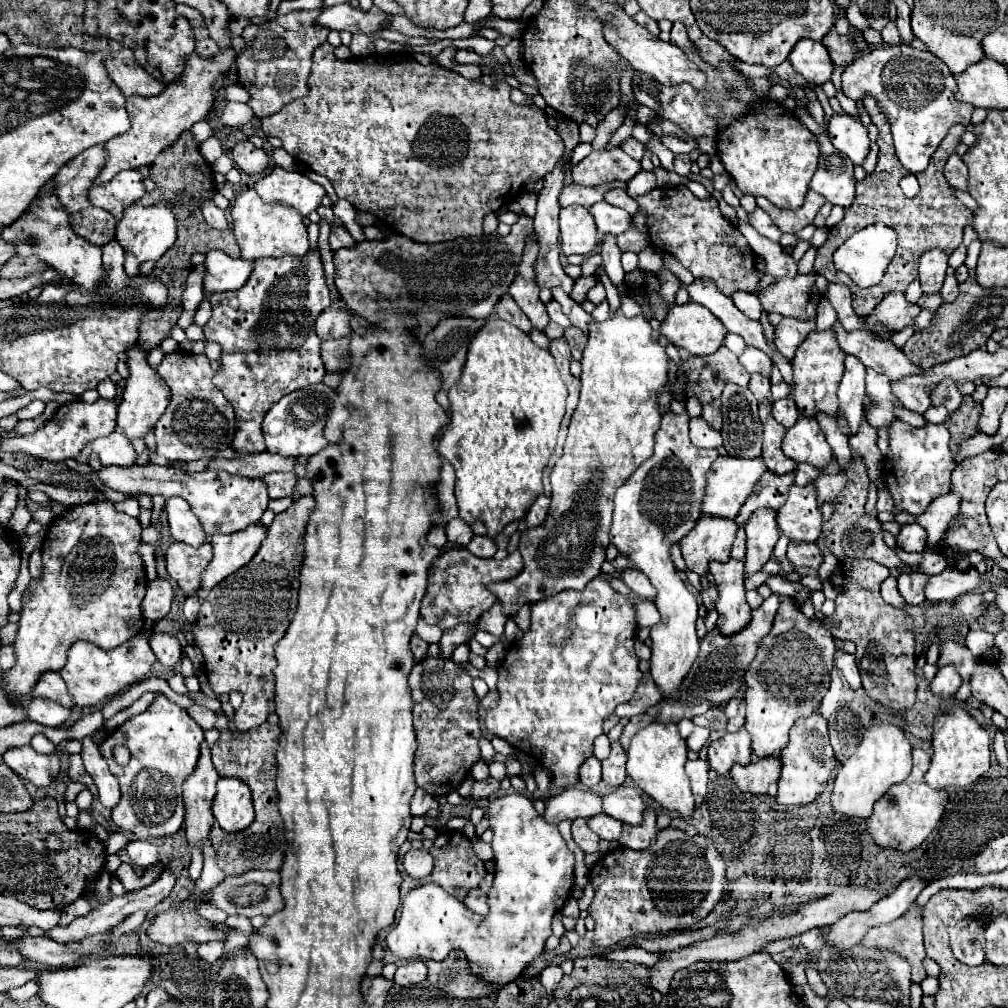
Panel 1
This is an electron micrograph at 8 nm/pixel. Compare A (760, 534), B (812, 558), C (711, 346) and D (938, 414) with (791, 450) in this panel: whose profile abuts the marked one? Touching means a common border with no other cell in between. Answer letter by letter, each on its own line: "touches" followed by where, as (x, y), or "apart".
A: apart
B: apart
C: apart
D: apart

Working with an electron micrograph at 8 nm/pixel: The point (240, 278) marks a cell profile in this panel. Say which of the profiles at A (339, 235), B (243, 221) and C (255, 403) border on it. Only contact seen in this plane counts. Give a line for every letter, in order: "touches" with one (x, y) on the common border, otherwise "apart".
A: apart
B: touches (247, 258)
C: touches (241, 286)

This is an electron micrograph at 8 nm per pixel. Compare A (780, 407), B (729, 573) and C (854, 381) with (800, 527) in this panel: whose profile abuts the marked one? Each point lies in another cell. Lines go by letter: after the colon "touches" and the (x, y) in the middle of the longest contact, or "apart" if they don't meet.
A: apart
B: apart
C: apart

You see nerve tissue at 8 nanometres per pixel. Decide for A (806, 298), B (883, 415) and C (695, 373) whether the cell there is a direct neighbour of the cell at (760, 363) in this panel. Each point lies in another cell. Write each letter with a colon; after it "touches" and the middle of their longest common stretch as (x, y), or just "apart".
A: apart
B: apart
C: touches (743, 366)

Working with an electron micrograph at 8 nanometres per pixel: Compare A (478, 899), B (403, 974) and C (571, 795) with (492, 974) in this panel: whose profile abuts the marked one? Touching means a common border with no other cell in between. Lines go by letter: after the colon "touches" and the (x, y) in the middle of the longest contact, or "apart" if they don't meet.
A: touches (474, 911)
B: touches (414, 958)
C: touches (548, 821)

